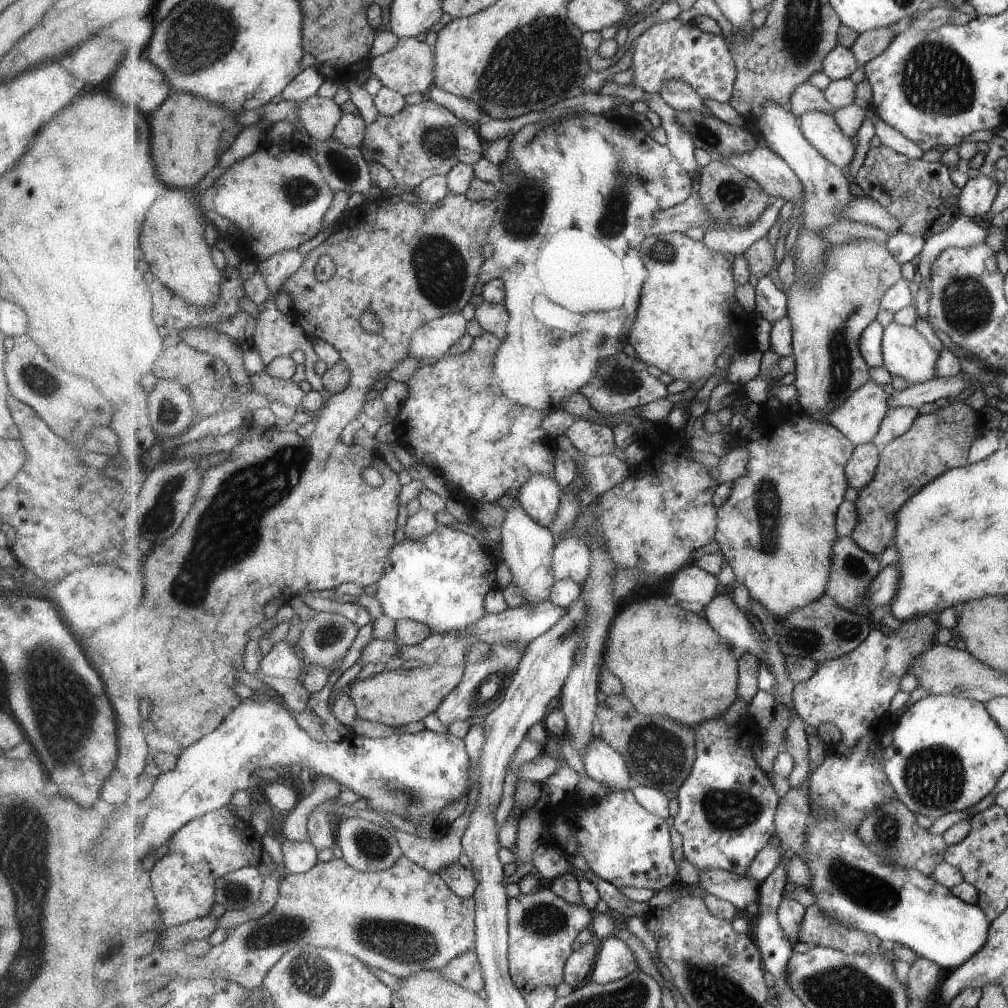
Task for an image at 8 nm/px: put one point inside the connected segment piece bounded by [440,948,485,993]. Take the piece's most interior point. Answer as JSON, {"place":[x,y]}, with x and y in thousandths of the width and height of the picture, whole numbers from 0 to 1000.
{"place":[461,962]}

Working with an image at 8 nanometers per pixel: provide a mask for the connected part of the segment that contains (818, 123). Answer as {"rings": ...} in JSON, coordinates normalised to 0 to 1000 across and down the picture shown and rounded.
{"rings":[[[805,109],[793,115],[798,135],[822,161],[839,168],[848,155],[850,143],[832,126],[826,113]]]}

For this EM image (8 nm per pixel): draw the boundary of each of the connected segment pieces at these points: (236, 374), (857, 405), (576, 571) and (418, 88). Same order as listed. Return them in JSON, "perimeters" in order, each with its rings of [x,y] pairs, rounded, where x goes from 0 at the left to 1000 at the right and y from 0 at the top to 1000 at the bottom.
{"perimeters":[[[[197,324],[184,326],[179,329],[181,338],[198,349],[209,351],[213,355],[221,357],[227,363],[228,371],[237,385],[241,388],[249,388],[249,375],[242,363],[241,347],[237,341],[224,332],[214,332],[208,327],[200,327]]],[[[863,378],[848,387],[838,401],[822,409],[820,417],[846,440],[858,441],[867,438],[883,406],[876,383]]],[[[564,534],[552,540],[549,570],[553,575],[570,575],[578,580],[586,569],[586,544],[576,534]]],[[[395,38],[394,44],[383,54],[369,58],[367,70],[372,73],[379,81],[381,86],[388,87],[396,91],[400,96],[410,92],[426,92],[428,85],[433,81],[433,55],[431,49],[414,38]]]]}

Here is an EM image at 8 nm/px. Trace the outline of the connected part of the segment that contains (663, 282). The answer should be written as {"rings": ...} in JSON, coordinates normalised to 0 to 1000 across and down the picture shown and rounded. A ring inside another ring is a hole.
{"rings":[[[676,230],[645,234],[638,240],[636,249],[646,276],[640,283],[634,313],[628,321],[625,337],[636,358],[652,364],[670,378],[677,377],[683,382],[694,384],[711,369],[709,359],[717,349],[723,350],[719,348],[722,343],[753,347],[749,325],[753,317],[750,312],[740,310],[729,296],[731,276],[725,254],[710,250],[699,244],[699,240],[691,240]]]}

